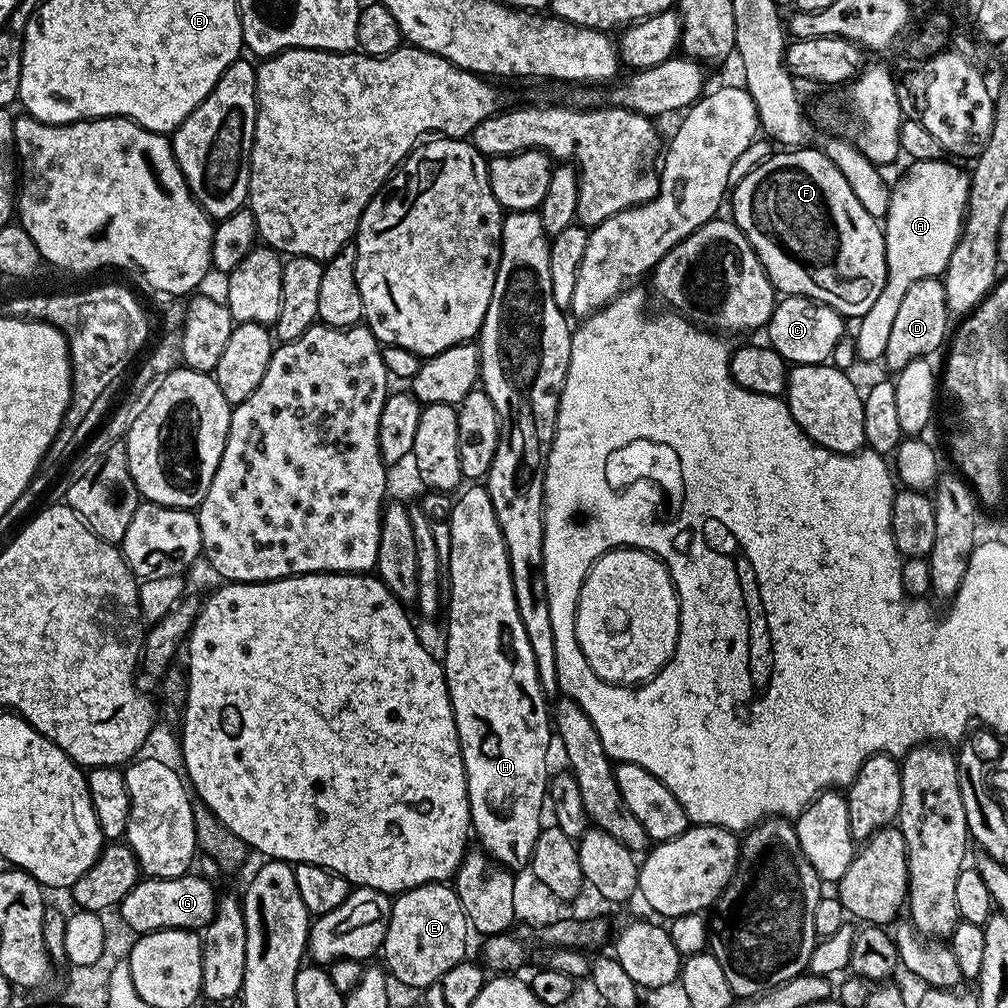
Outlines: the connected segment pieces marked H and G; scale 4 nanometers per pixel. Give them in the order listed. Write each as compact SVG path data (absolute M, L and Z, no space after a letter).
M468 486L455 497L452 505L452 513L450 514L450 594L446 597L446 612L448 608L448 641L444 644L444 656L442 655L442 663L444 666L444 680L448 684L448 693L450 694L450 702L452 703L452 713L456 719L456 733L460 739L460 753L464 759L464 773L468 779L468 805L472 811L472 826L471 831L480 839L479 847L488 854L501 867L508 869L513 874L520 874L520 871L527 869L532 862L532 855L534 854L534 842L538 842L538 834L542 830L542 823L540 824L540 811L546 808L546 797L549 795L549 779L550 771L548 772L548 747L554 744L554 728L550 723L550 704L546 699L544 692L540 689L538 682L538 670L534 666L534 650L530 650L530 638L526 638L526 629L522 627L522 618L518 618L518 602L514 602L514 582L510 574L510 562L506 554L506 542L502 538L502 530L498 526L498 518L494 514L494 502L490 502L490 494L487 487L484 486Z
M185 874L173 880L141 879L118 906L118 913L124 919L123 927L136 934L161 932L163 928L203 930L216 912L218 892L212 889L210 881L192 875Z

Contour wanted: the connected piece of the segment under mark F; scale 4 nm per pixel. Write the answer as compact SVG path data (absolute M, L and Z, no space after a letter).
M796 146L791 150L777 151L769 160L763 160L758 167L750 170L750 174L746 174L746 178L739 180L731 189L730 216L742 234L746 234L777 293L805 296L830 306L845 318L859 318L867 314L886 284L884 230L881 221L862 210L862 202L854 198L850 182L842 178L842 170L830 162L823 150L812 147Z

